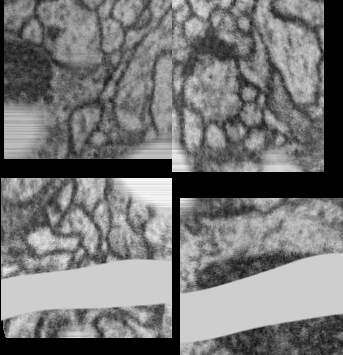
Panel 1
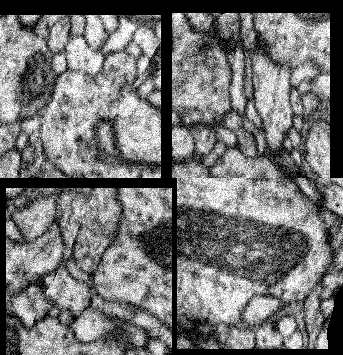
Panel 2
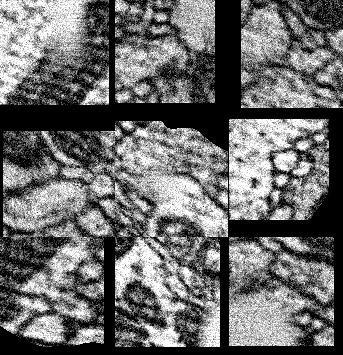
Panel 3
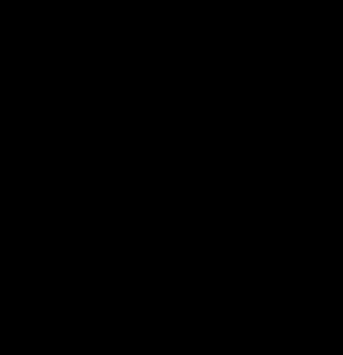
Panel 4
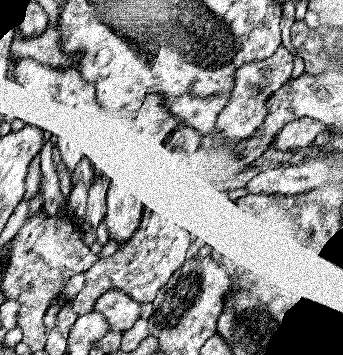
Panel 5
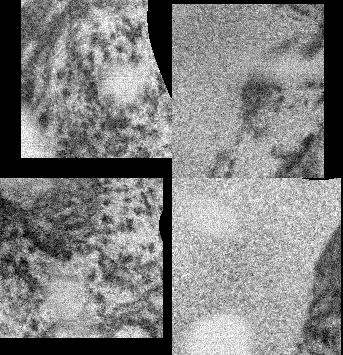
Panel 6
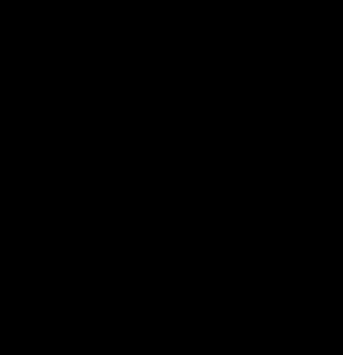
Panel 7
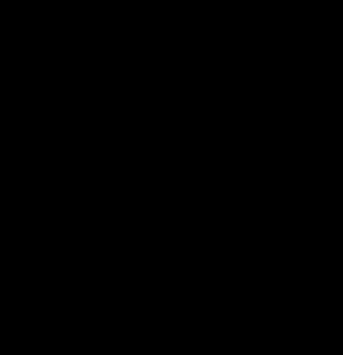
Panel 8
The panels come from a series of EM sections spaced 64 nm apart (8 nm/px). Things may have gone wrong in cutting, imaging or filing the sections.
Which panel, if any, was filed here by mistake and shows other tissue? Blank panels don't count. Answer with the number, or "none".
6

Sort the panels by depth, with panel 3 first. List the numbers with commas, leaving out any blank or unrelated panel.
3, 5, 2, 1

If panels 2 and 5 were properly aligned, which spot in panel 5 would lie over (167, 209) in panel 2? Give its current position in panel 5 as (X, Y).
(197, 76)

